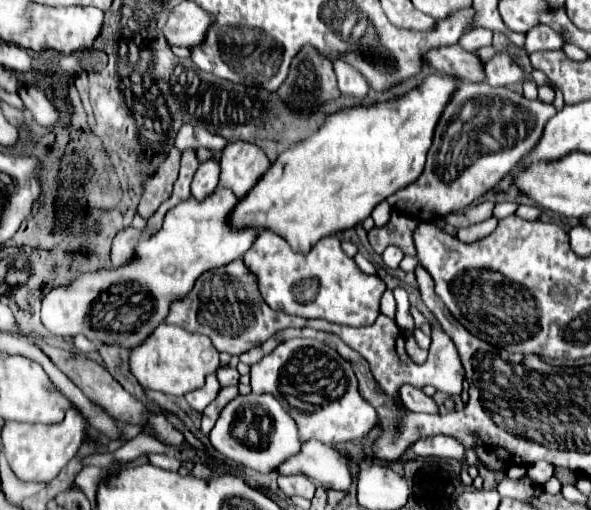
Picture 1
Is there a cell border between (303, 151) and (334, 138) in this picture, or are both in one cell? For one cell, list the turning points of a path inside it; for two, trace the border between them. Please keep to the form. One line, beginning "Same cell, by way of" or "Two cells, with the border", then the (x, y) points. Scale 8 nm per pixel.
Same cell, by way of (318, 143)

